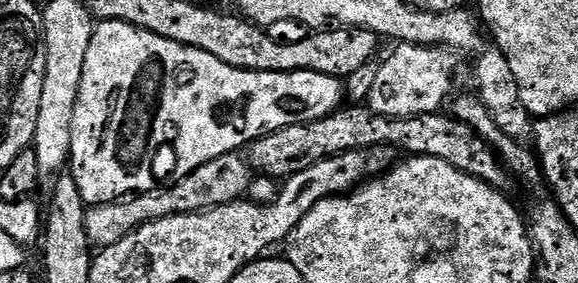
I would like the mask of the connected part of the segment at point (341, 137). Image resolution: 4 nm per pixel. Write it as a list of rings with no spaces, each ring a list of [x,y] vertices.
[[[365,104],[349,106],[346,110],[337,110],[334,114],[327,115],[326,118],[317,118],[314,122],[312,120],[296,122],[287,128],[276,130],[255,139],[247,147],[247,161],[258,175],[266,174],[269,178],[289,178],[292,174],[300,175],[307,167],[315,165],[333,154],[345,153],[345,151],[351,149],[387,145],[394,146],[401,152],[407,150],[407,154],[411,156],[438,158],[447,164],[451,164],[455,169],[463,171],[464,174],[470,174],[472,178],[478,178],[479,181],[485,182],[488,186],[504,191],[506,189],[505,185],[511,182],[511,175],[505,169],[505,163],[497,157],[496,150],[488,142],[483,141],[471,127],[463,124],[448,113],[445,113],[446,115],[441,113],[415,114],[408,118],[388,118],[382,114],[373,113]]]

